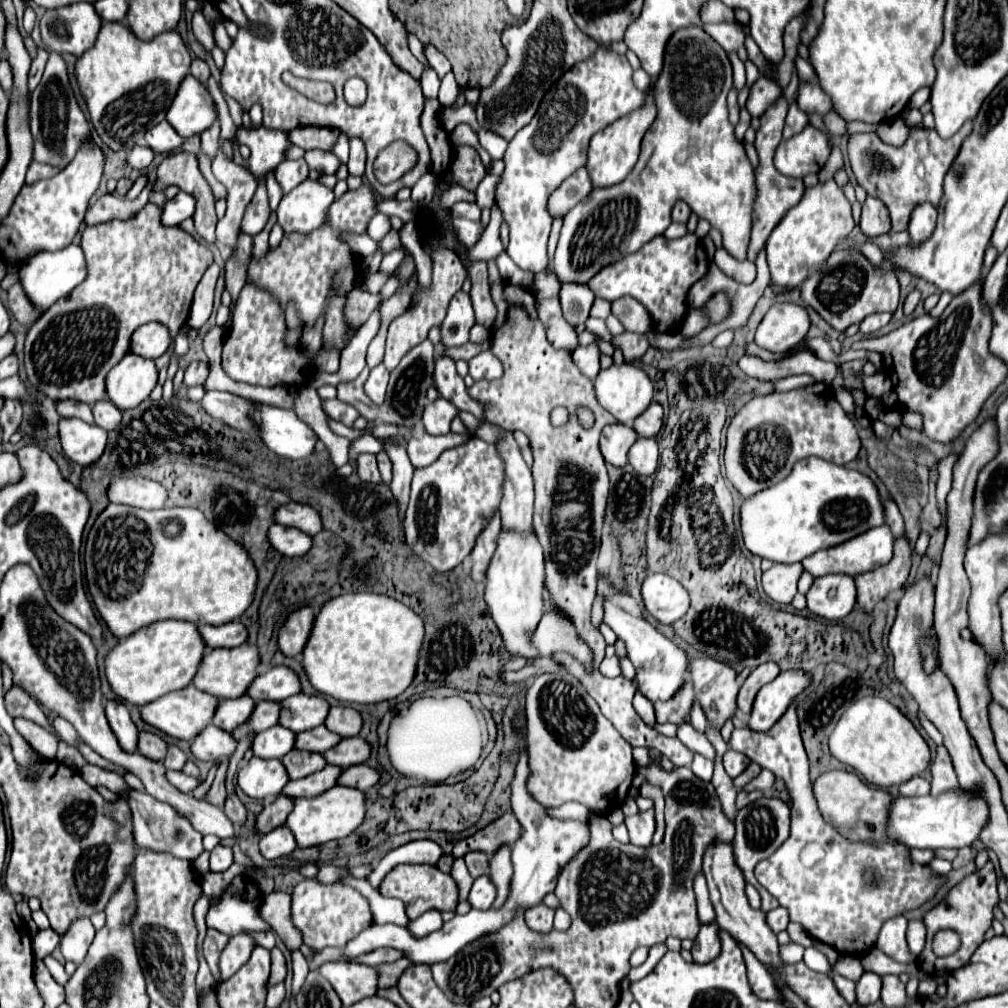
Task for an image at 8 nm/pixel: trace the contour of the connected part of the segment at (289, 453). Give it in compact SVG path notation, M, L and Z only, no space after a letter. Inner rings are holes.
M259 403L261 439L277 455L287 459L305 459L315 453L317 435L291 409L279 409Z

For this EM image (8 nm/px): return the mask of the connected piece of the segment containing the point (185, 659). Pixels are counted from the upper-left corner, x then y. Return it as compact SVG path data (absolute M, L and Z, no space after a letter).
M157 621L133 633L107 655L105 673L113 691L133 705L147 705L171 691L185 689L205 655L205 643L197 625L189 621Z

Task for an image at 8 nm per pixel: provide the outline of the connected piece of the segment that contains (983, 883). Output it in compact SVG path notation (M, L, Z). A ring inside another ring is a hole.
M987 861L985 867L981 867L979 871L967 875L963 881L959 881L955 887L951 887L945 895L945 899L933 907L931 911L927 911L923 915L923 923L927 927L927 943L925 943L925 949L923 953L917 957L917 967L921 967L923 971L927 971L931 977L941 971L941 969L947 969L947 971L955 971L959 967L963 967L969 957L973 955L973 951L983 943L985 939L985 931L991 927L991 921L993 921L993 907L995 903L999 901L997 897L997 881L995 881L995 869L991 865L991 861ZM941 929L955 929L959 931L961 935L961 947L957 953L949 955L949 957L935 957L935 953L931 951L931 941L933 941L933 935Z

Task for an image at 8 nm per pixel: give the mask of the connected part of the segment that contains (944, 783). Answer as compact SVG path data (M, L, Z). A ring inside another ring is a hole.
M937 747L937 757L931 765L931 795L939 795L947 789L957 787L957 775L955 775L955 767L951 763L951 757L947 755L945 747Z

